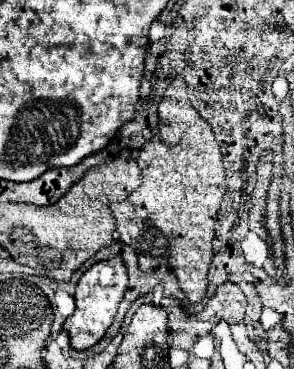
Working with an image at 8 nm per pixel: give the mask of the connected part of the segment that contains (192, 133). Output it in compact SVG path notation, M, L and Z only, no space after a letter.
M174 77L158 105L158 129L136 159L142 169L142 185L124 201L110 205L120 241L134 247L140 269L148 271L166 261L192 303L200 303L206 297L206 273L214 257L214 223L226 191L216 139L210 133L200 133L206 129L210 125L192 107L186 81Z

